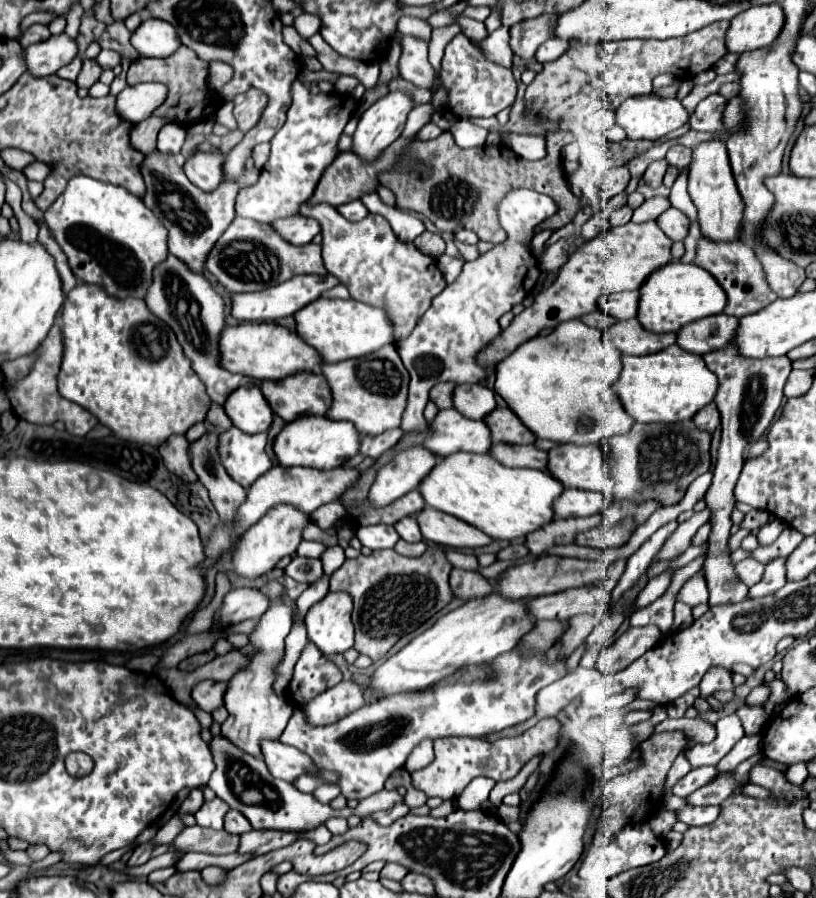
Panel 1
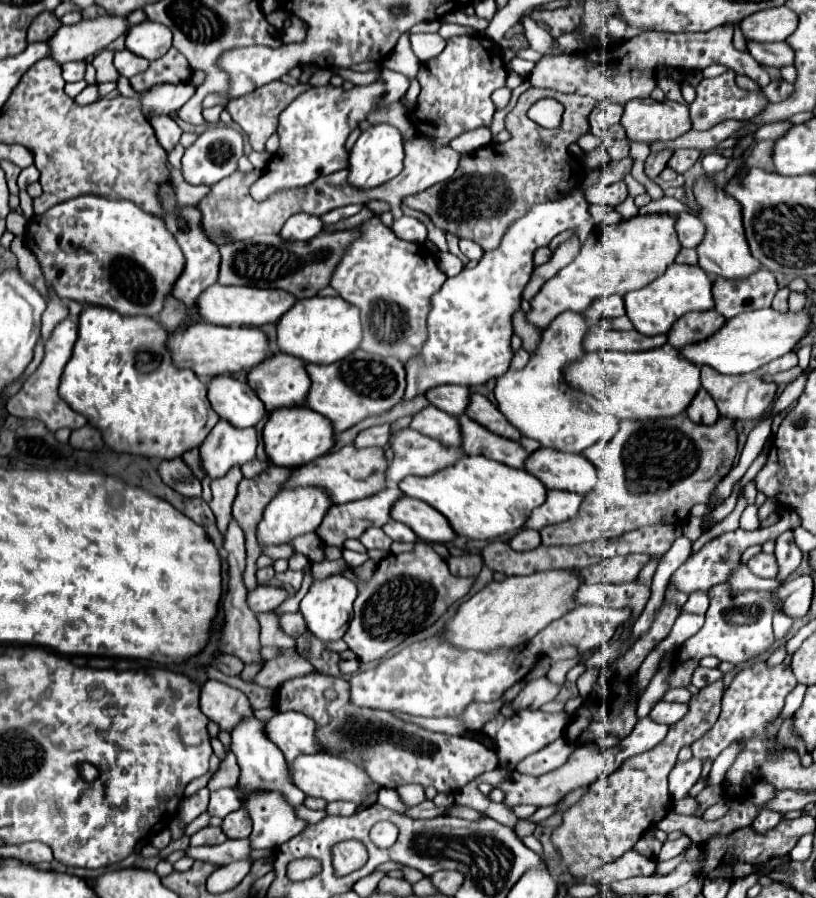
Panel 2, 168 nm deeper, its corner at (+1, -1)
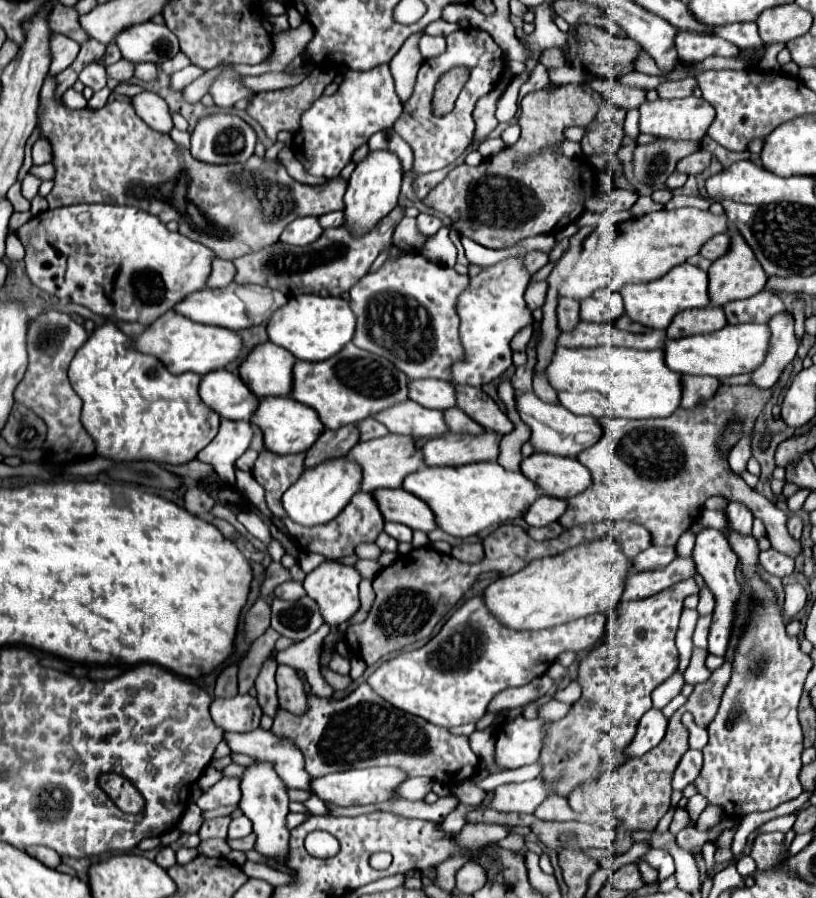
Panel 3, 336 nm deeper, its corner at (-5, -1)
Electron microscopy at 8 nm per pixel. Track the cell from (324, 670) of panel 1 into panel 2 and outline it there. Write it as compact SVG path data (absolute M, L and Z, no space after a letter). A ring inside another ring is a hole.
M312 673L286 681L278 689L278 711L298 711L316 723L318 743L326 753L358 763L382 787L396 789L406 783L436 787L438 793L454 793L486 771L498 767L498 755L476 739L452 737L402 721L390 711L356 707L350 703L346 679Z

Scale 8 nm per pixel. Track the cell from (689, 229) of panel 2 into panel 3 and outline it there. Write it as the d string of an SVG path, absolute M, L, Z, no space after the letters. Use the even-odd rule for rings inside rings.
M718 233L716 237L710 237L710 239L702 245L700 255L706 257L706 259L710 259L710 261L714 261L714 259L718 259L720 255L726 253L728 243L730 243L730 235L728 235L728 233Z

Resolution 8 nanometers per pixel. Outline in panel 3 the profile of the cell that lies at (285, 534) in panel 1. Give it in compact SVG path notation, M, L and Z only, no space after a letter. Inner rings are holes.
M346 457L324 461L316 465L314 469L308 469L302 473L302 477L284 493L282 505L288 515L298 525L304 527L314 527L314 525L324 525L338 517L338 513L348 505L354 493L360 489L360 467L352 461L346 461Z

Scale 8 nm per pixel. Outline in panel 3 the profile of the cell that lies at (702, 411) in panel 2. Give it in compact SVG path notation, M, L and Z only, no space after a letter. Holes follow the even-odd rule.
M684 375L682 377L682 387L684 387L682 407L692 409L696 405L704 405L704 401L710 401L716 395L716 389L720 387L720 381L716 377Z

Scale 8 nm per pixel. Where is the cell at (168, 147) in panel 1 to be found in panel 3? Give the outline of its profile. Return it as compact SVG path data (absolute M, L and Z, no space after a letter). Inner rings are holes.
M144 91L136 97L132 97L132 105L136 109L136 113L156 131L160 133L170 133L170 129L174 129L172 123L172 115L168 111L168 105L162 97L158 97L156 93Z

